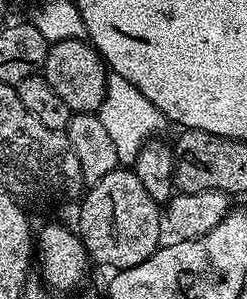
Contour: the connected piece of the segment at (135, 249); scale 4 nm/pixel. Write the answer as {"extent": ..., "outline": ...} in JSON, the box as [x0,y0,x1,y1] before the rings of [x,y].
{"extent":[75,167,162,271],"outline":[[[119,167],[115,171],[111,171],[111,175],[103,175],[103,179],[99,179],[99,183],[88,186],[87,192],[80,198],[80,205],[81,210],[77,213],[75,229],[81,235],[85,250],[88,251],[90,258],[96,264],[98,261],[101,265],[110,265],[110,270],[113,271],[130,269],[146,261],[162,244],[162,210],[151,199],[151,195],[147,195],[143,183],[139,183],[139,179],[133,174],[132,168]]]}

